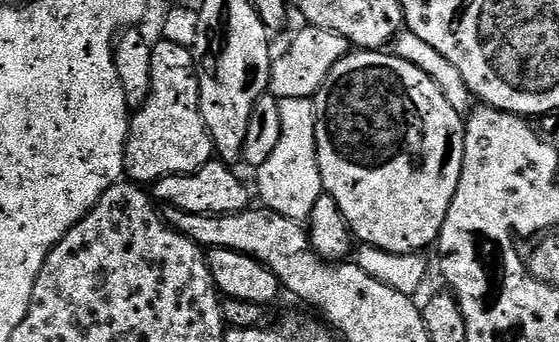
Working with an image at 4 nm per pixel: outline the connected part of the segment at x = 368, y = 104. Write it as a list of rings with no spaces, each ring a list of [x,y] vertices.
[[[351,51],[346,54],[340,63],[328,75],[328,79],[322,85],[316,98],[318,110],[318,122],[316,123],[316,147],[318,148],[318,166],[320,167],[320,179],[322,188],[340,207],[350,232],[355,238],[359,237],[362,245],[371,245],[374,248],[383,249],[394,253],[421,254],[426,248],[433,246],[438,240],[444,219],[450,210],[452,199],[456,195],[456,187],[460,183],[462,164],[464,163],[464,139],[466,138],[466,126],[463,114],[455,111],[452,103],[444,99],[440,87],[420,71],[412,63],[395,57],[390,51]]]

